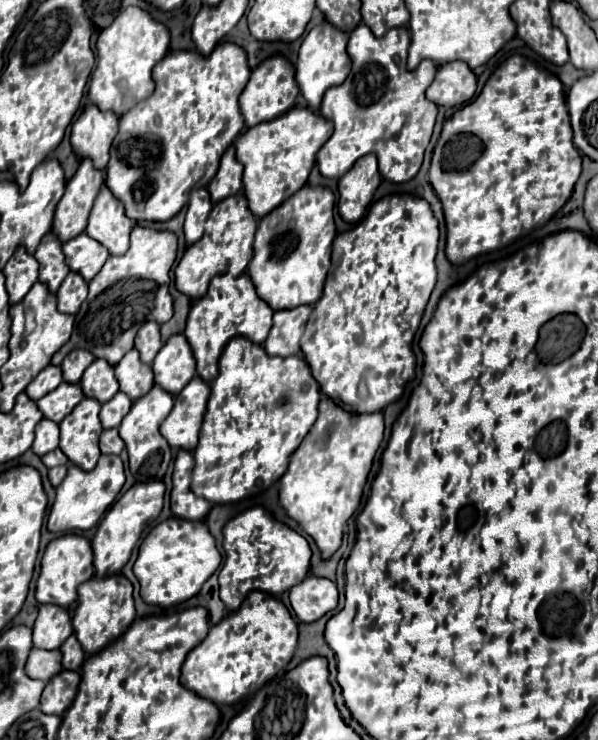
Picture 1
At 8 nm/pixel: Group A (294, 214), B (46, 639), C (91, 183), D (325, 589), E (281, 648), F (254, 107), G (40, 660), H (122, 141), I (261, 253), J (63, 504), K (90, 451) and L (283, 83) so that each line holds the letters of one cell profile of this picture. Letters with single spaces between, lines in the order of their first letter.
A I
B
C
D
E
F L
G
H
J
K

